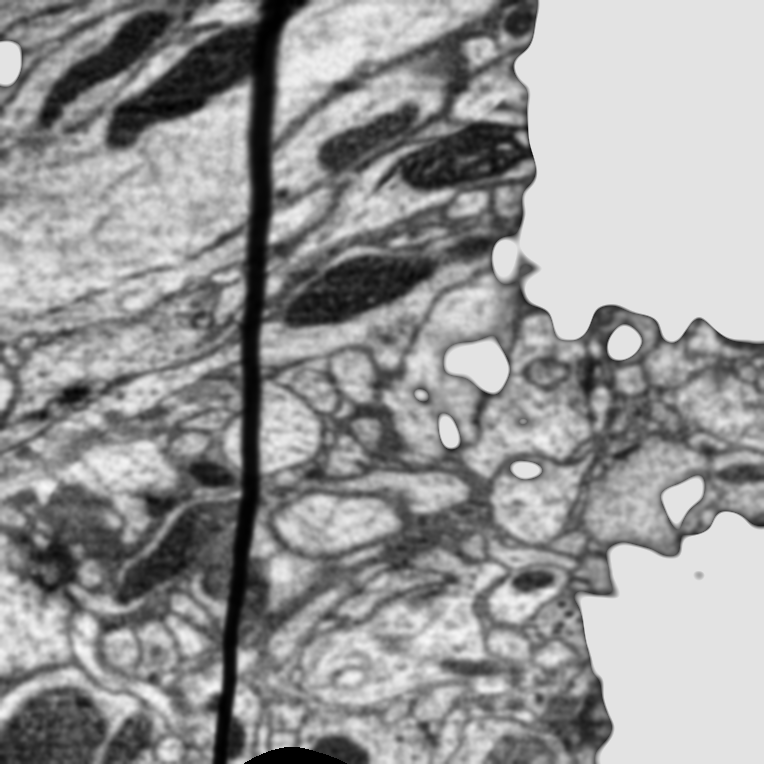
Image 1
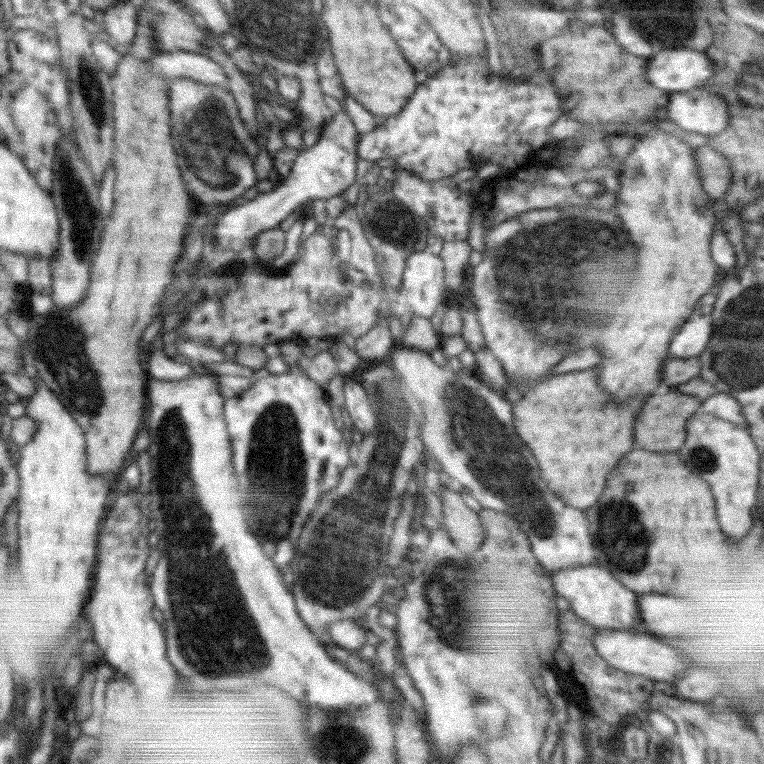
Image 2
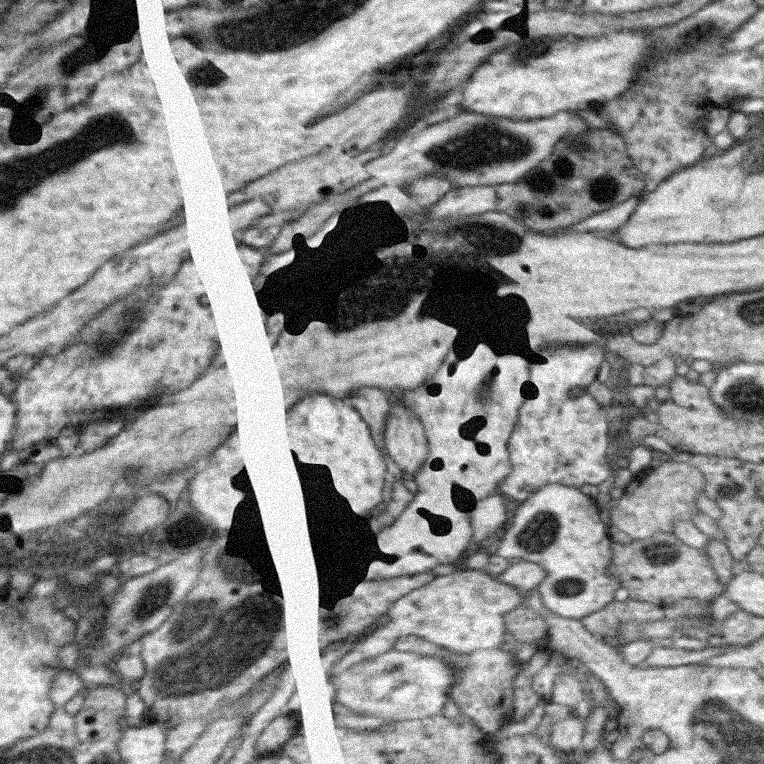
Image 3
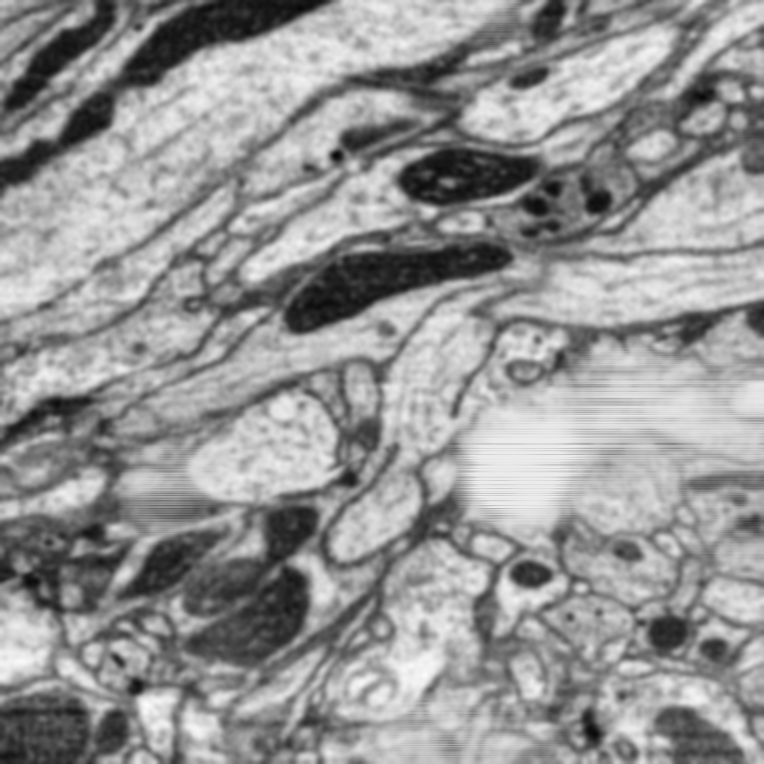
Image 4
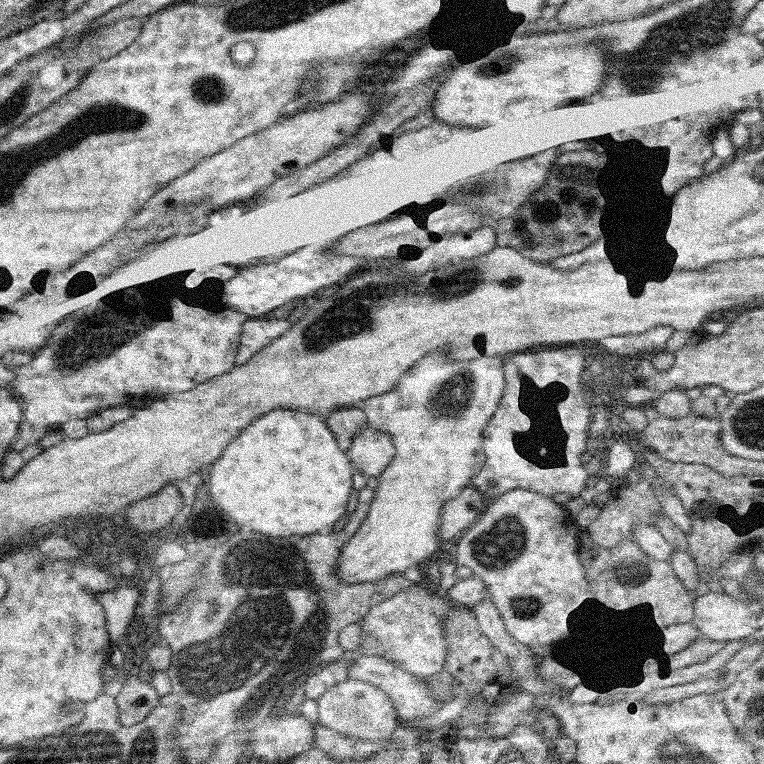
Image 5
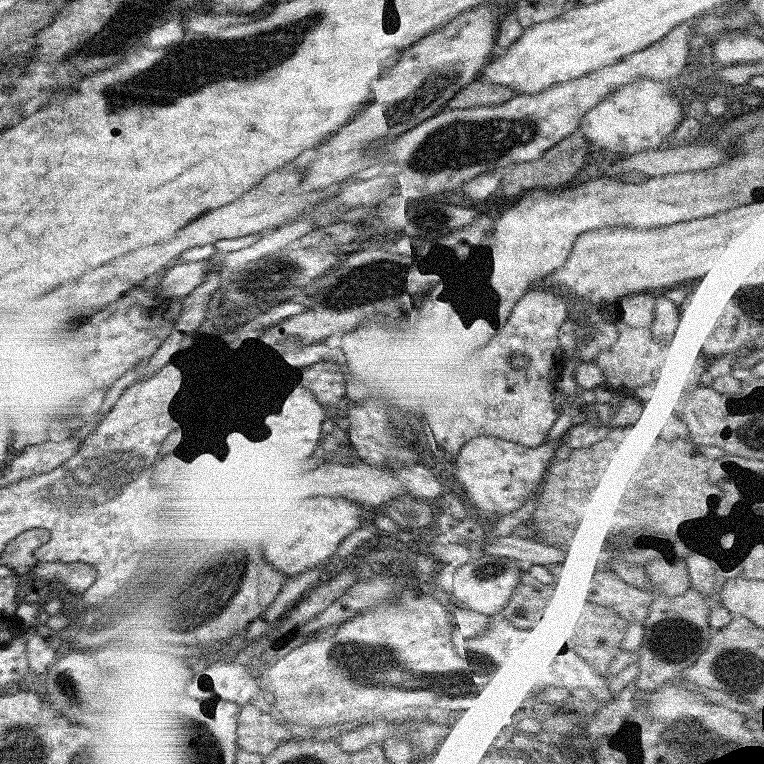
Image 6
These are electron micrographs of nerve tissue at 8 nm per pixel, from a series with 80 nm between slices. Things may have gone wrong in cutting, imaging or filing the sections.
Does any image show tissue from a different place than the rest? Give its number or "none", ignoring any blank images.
2

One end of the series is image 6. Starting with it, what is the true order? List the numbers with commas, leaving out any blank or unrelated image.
6, 1, 4, 3, 5

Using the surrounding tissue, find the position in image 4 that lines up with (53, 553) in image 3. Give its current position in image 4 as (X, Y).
(34, 518)

